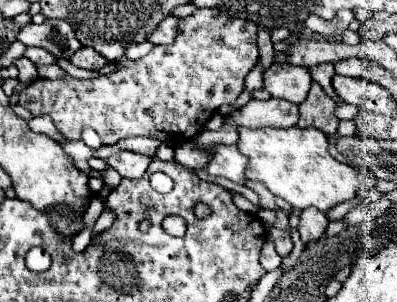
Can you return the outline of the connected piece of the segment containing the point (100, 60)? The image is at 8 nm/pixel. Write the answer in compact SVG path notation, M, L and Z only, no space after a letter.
M80 48L78 52L72 54L70 62L84 70L98 70L108 64L108 60L104 60L104 56L100 56L100 54L96 54L93 48Z

